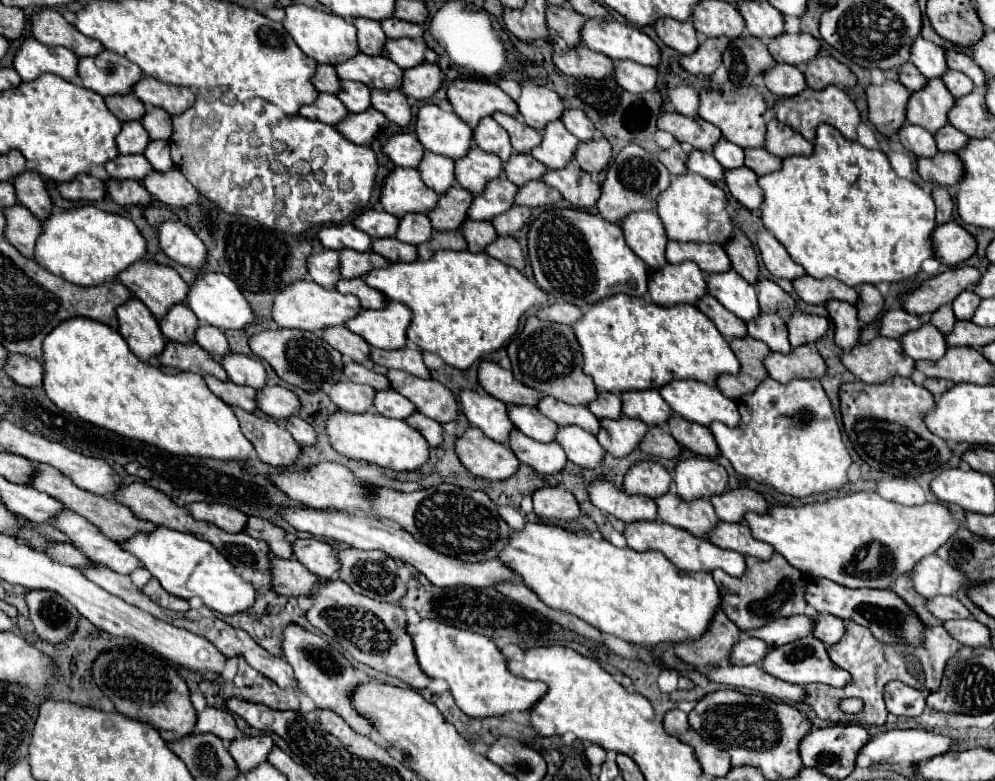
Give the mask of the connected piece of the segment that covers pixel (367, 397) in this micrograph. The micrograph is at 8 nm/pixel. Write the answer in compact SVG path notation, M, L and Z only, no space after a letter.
M342 380L336 382L330 390L328 396L330 400L346 412L370 412L374 410L372 402L374 402L374 388L366 386L366 384L354 384L350 380Z

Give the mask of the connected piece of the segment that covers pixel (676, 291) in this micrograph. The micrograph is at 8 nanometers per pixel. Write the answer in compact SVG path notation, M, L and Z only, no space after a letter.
M694 262L664 264L660 270L650 272L648 296L660 306L696 304L702 294L706 294L706 278Z

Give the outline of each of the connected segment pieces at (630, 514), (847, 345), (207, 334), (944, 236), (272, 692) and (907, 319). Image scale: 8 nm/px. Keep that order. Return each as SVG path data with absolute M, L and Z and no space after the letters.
M592 480L588 482L590 502L604 514L610 514L622 522L636 520L656 520L656 504L652 498L642 494L626 494L614 482L608 480Z
M828 300L826 310L834 324L834 342L842 350L852 350L860 338L860 324L856 316L856 308L842 300Z
M200 324L200 326L196 328L196 332L194 332L194 342L196 342L198 346L202 346L204 350L208 350L210 356L214 356L214 358L218 358L218 360L222 360L222 356L228 354L228 350L230 350L224 332L218 330L218 328L214 328L214 326L210 326L210 324Z
M948 222L932 232L934 258L940 264L956 266L976 252L976 240L960 224Z
M238 658L238 674L234 678L234 684L240 688L240 694L246 702L264 704L272 710L298 710L300 700L294 692L278 688L272 680L258 674L252 666L244 662L244 658Z
M894 308L894 310L884 312L884 316L880 320L880 336L900 338L908 330L916 330L920 324L922 324L920 316L906 314L902 308Z

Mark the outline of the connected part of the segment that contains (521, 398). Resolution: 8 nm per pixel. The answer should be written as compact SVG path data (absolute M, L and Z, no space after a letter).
M484 360L478 368L478 384L494 398L502 400L504 404L538 404L538 392L530 390L516 378L512 378L510 370L504 370L496 362Z

